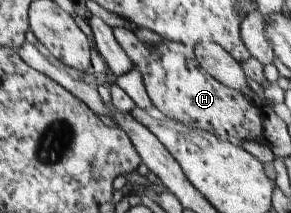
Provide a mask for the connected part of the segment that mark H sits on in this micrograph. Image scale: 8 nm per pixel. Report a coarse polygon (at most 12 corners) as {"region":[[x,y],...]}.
{"region":[[114,37],[154,107],[233,144],[264,143],[260,109],[194,47]]}

